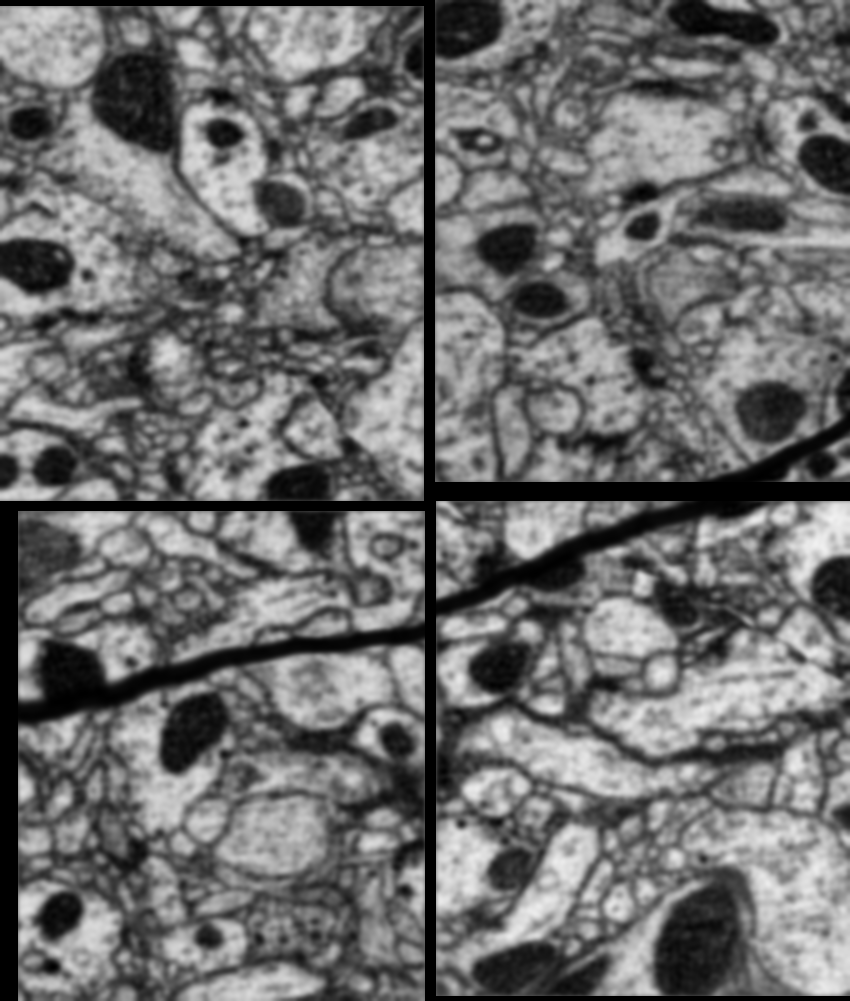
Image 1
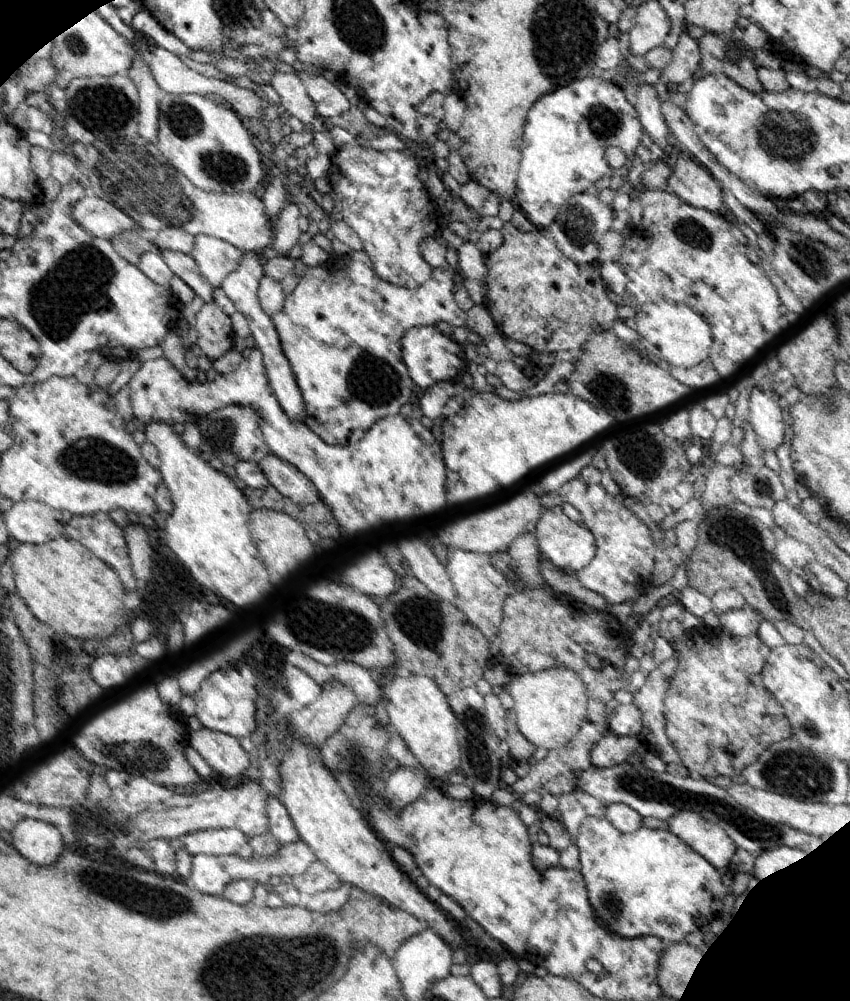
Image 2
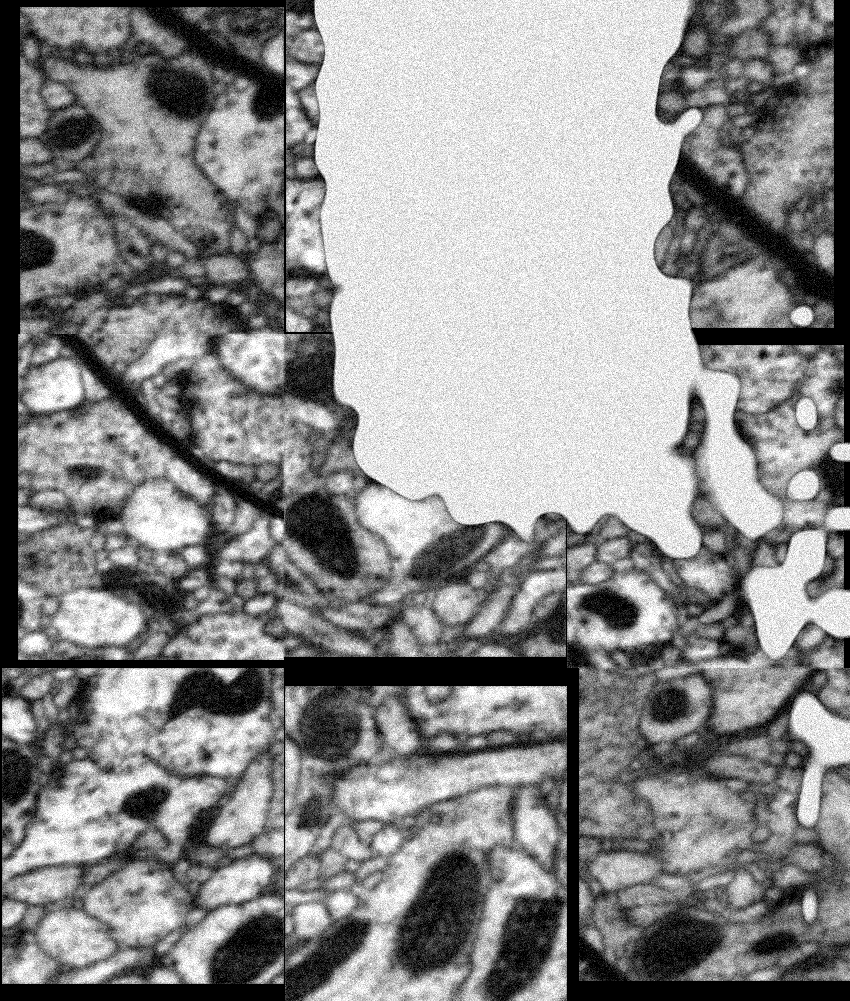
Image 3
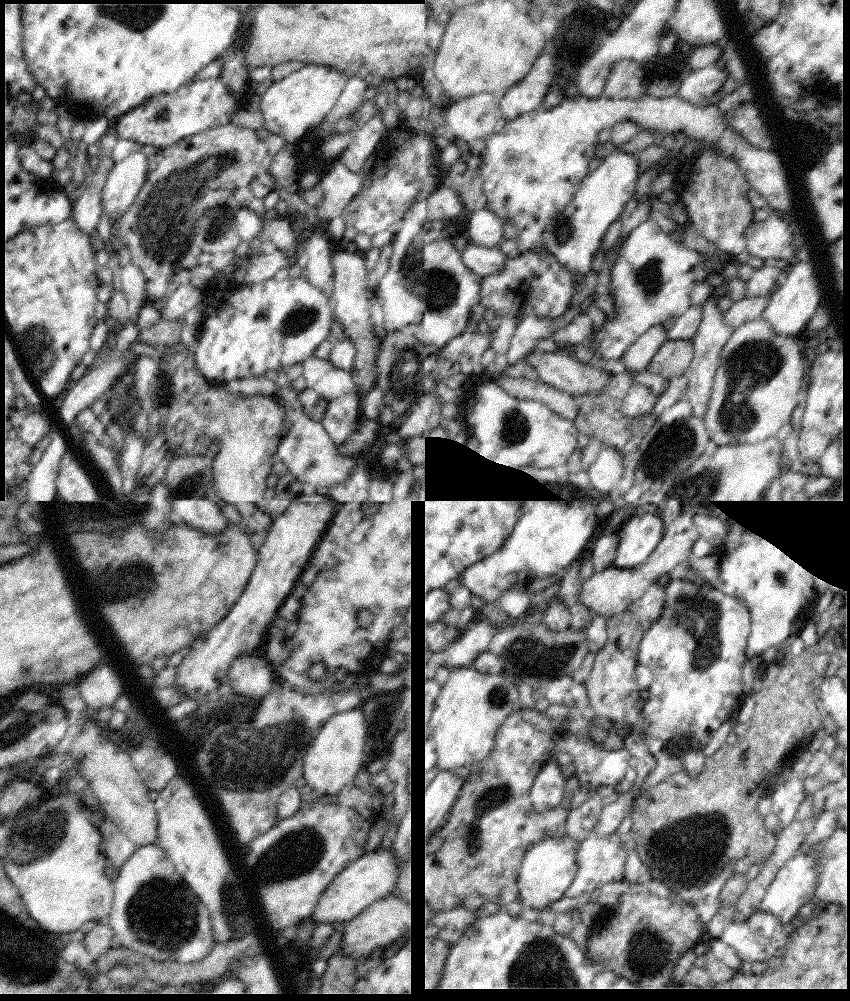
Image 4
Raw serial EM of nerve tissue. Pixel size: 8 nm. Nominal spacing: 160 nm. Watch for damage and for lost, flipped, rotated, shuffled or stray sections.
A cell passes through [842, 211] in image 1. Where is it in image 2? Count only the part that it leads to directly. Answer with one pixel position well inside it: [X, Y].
[800, 528]

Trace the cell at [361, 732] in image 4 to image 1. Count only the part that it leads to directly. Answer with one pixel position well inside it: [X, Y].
[618, 626]

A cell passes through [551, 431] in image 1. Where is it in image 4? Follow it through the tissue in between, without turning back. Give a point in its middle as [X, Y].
[545, 873]

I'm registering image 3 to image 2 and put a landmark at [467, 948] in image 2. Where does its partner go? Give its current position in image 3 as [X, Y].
[545, 753]

